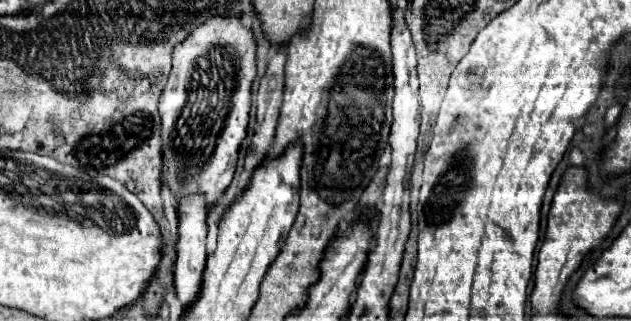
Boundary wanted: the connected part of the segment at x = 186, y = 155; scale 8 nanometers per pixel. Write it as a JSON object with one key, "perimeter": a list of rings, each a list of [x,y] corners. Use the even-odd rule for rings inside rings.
{"perimeter":[[[209,16],[203,24],[187,34],[173,50],[173,68],[169,82],[159,100],[163,156],[167,160],[165,184],[177,196],[205,192],[209,206],[219,200],[235,174],[239,144],[247,136],[251,108],[251,84],[257,76],[255,66],[257,42],[253,30],[241,22],[241,16]]]}

